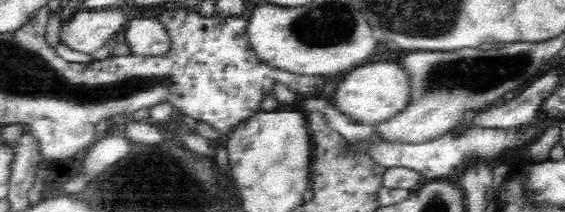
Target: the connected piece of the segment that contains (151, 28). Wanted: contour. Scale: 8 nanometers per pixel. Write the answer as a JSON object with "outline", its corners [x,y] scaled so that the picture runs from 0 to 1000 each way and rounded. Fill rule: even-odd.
{"outline":[[[242,75],[230,94],[214,160],[234,259],[281,264],[303,222],[294,127],[278,85]]]}

